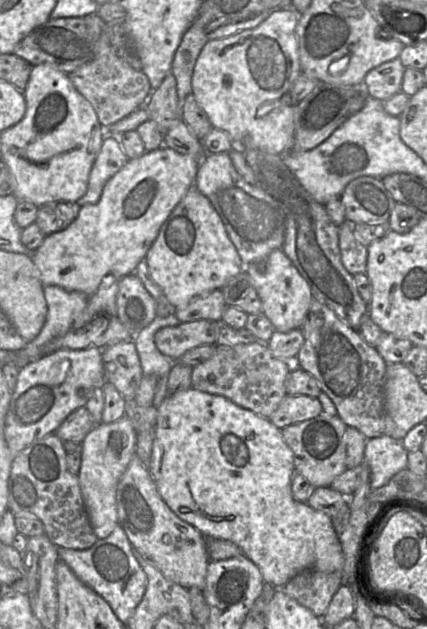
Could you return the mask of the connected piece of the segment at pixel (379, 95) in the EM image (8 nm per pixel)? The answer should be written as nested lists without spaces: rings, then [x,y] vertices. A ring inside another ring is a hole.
[[[398,57],[373,68],[363,81],[366,94],[381,101],[389,99],[401,91],[404,69]]]

